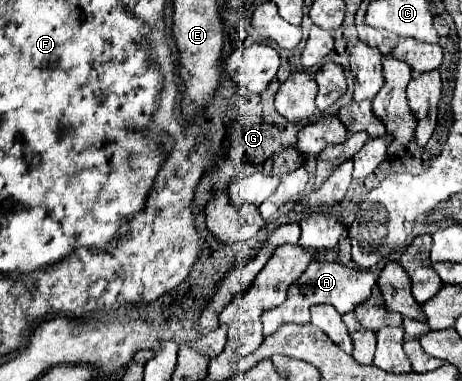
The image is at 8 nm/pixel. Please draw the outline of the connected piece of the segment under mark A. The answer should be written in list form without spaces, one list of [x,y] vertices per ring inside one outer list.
[[[315,261],[313,265],[307,267],[307,271],[297,279],[297,283],[293,283],[293,287],[289,287],[287,299],[285,303],[281,303],[275,309],[265,311],[265,315],[261,315],[261,323],[263,323],[263,335],[271,335],[281,323],[307,323],[309,321],[309,307],[317,305],[317,303],[331,303],[335,305],[335,309],[343,315],[353,311],[355,305],[363,303],[369,295],[371,289],[377,285],[381,271],[361,271],[337,261]]]

